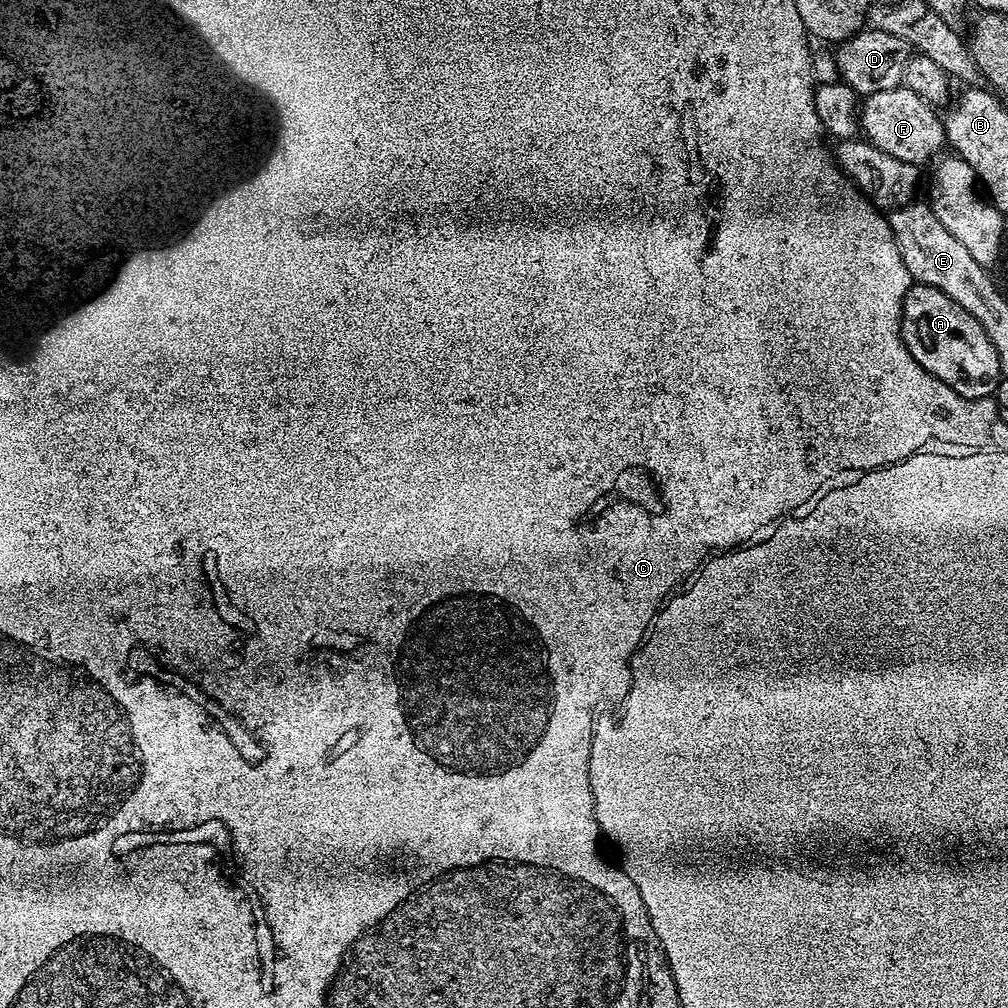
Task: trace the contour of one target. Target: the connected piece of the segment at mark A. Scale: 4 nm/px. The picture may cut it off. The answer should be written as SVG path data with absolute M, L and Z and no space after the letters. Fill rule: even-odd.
M915 282L911 284L902 302L900 333L914 362L918 362L922 370L934 374L934 378L946 382L954 394L967 400L986 400L1000 385L1002 373L994 342L990 342L978 318L962 310L962 306L942 294L942 290Z

